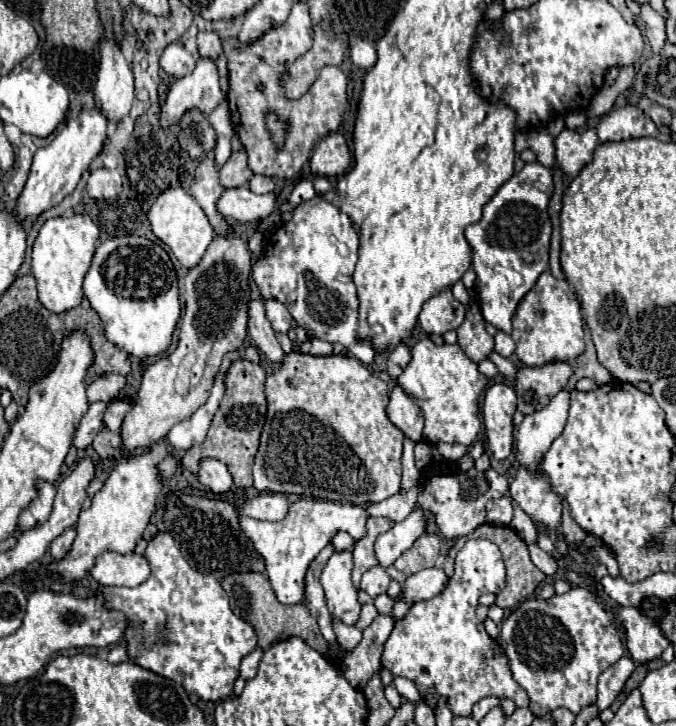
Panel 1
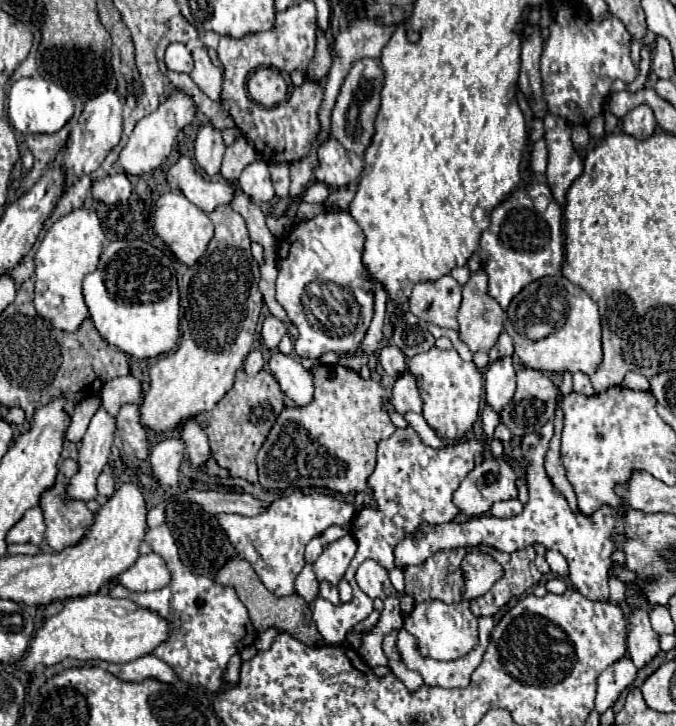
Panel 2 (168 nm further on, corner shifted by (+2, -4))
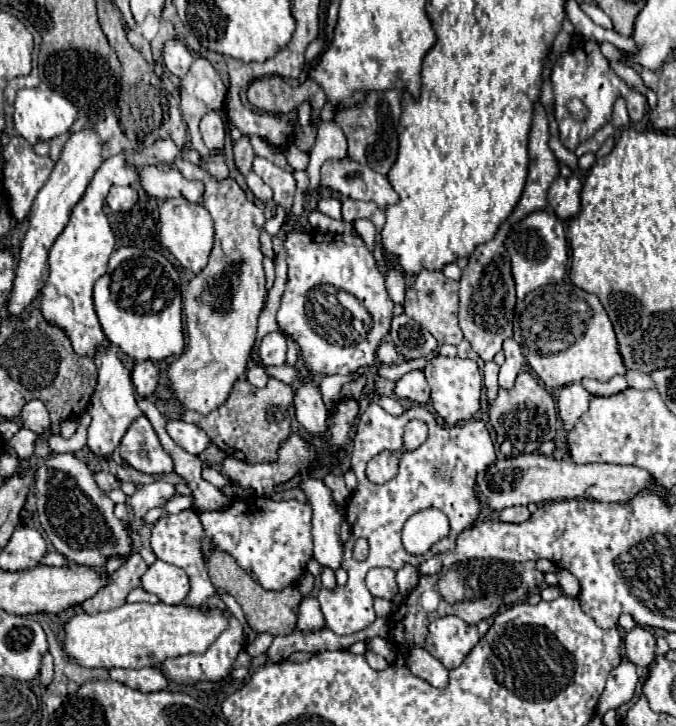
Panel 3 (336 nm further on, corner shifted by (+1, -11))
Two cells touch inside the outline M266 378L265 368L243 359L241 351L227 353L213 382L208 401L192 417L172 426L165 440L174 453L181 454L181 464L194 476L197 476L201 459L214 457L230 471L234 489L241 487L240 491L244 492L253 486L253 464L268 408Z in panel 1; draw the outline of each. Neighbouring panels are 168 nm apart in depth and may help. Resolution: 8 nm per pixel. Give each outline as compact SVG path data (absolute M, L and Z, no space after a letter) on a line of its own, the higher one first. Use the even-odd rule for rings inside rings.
M233 350L224 356L221 369L215 377L212 390L210 390L208 401L201 405L196 413L192 414L192 417L172 426L165 440L174 453L182 454L188 449L202 444L225 392L224 376L226 376L232 361L240 356L241 351L239 350Z
M242 356L232 361L224 376L224 395L204 441L180 455L181 464L194 476L197 476L201 459L214 457L224 463L230 471L234 489L238 490L237 487L241 487L240 491L244 492L253 486L253 464L268 408L265 397L266 378L267 373L262 365L247 361Z

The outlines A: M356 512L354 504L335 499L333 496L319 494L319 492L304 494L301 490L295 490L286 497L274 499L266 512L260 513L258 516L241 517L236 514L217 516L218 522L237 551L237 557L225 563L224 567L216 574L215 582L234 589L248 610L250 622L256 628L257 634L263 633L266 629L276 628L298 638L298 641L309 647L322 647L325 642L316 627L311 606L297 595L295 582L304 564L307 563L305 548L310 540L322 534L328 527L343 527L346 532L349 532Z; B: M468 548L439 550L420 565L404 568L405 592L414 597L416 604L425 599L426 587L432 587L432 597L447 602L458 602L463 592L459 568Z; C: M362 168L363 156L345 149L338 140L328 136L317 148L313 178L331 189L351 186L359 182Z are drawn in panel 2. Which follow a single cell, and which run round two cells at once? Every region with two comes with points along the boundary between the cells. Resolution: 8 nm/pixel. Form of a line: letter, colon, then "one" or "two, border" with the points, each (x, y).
A: two, border (237, 556), (242, 557), (252, 567), (259, 580), (276, 596), (286, 596), (294, 592)
B: one
C: one

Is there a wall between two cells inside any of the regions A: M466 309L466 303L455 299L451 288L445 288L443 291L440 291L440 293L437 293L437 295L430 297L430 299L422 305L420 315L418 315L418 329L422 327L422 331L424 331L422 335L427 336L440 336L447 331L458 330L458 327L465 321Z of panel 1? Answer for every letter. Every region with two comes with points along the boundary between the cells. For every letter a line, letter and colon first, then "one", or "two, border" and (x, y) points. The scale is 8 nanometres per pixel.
A: one

